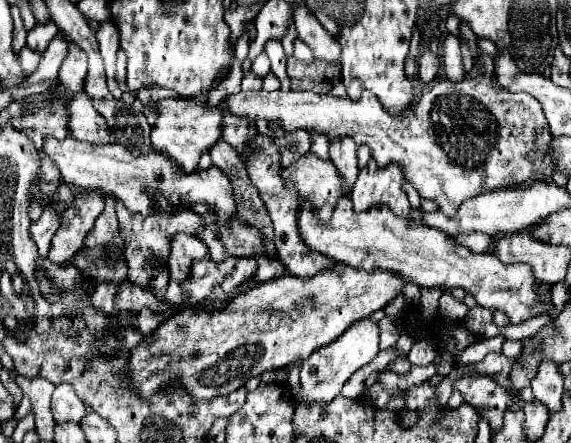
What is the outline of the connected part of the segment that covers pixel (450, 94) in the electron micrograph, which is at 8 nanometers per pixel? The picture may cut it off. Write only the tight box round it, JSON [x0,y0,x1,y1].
[226,54,552,216]

